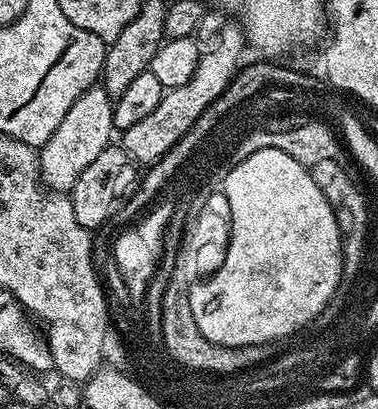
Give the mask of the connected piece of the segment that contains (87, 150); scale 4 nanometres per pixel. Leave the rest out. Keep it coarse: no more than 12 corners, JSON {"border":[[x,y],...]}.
{"border":[[91,87],[41,146],[51,190],[111,148],[114,104]]}

